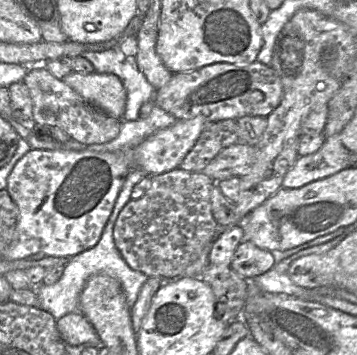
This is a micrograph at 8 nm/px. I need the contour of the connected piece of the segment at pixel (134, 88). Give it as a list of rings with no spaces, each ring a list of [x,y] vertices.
[[[119,47],[103,51],[89,50],[81,56],[92,63],[96,73],[119,77],[127,93],[122,121],[138,120],[141,106],[147,101],[153,101],[156,89],[140,71],[136,57],[126,57]]]

